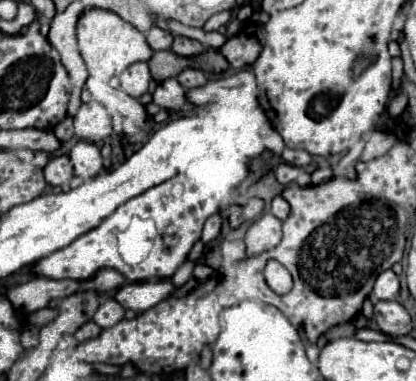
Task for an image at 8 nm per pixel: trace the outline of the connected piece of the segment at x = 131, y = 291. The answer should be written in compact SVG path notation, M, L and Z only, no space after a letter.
M170 279L162 281L144 281L144 283L128 283L120 287L114 295L114 299L124 307L132 311L148 311L166 297L170 297L176 291L176 285Z

